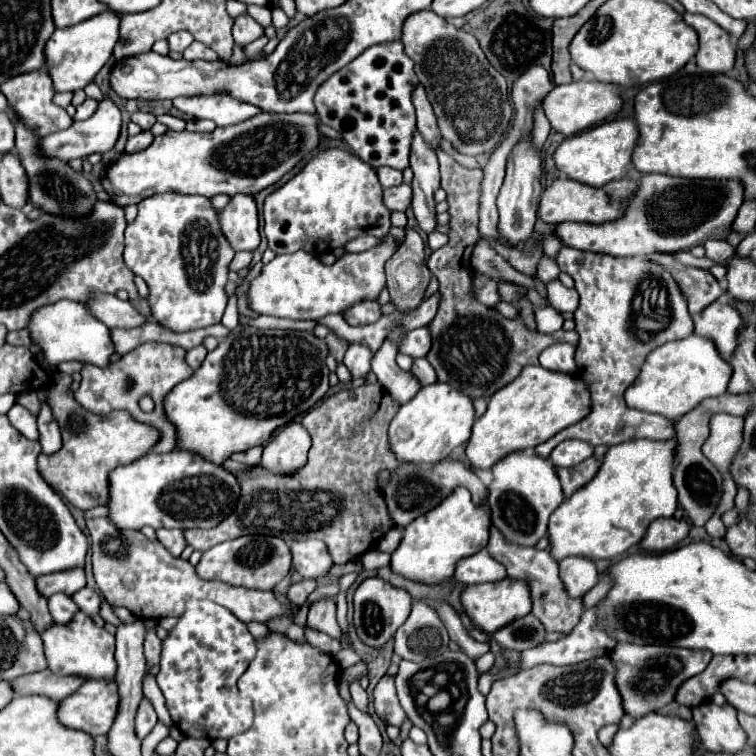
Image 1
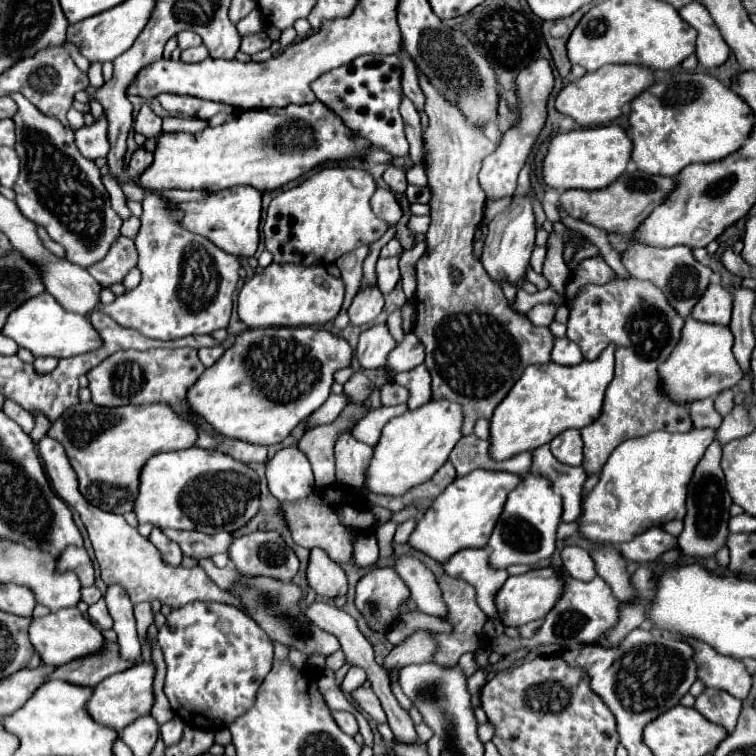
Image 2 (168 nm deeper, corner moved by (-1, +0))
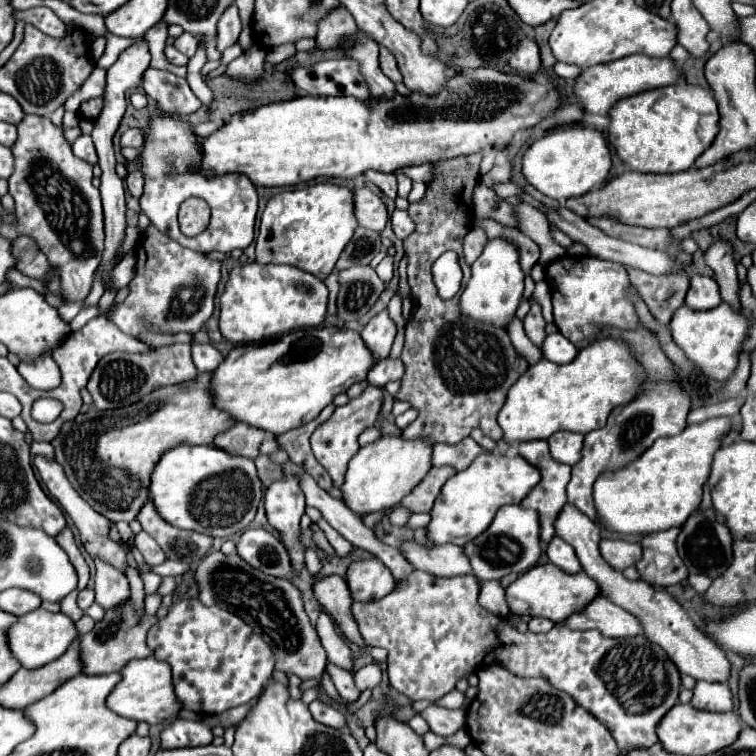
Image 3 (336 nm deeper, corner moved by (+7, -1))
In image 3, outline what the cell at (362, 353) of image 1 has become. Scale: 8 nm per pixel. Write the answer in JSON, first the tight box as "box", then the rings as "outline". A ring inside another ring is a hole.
{"box":[361,311,395,359],"outline":[[[381,311],[379,315],[375,315],[361,331],[361,339],[365,341],[367,349],[371,349],[371,353],[379,359],[379,357],[387,357],[395,339],[395,323],[389,319],[387,311]]]}

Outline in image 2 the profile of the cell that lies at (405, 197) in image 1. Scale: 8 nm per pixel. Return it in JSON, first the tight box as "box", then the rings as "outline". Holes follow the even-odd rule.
{"box":[371,188,401,224],"outline":[[[377,188],[375,190],[375,194],[371,198],[371,208],[387,224],[397,224],[401,218],[401,208],[397,204],[397,198],[389,188]]]}

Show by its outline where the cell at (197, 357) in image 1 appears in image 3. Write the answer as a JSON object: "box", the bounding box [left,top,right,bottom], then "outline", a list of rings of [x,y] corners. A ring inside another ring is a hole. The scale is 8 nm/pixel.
{"box":[191,343,223,373],"outline":[[[193,343],[191,355],[193,355],[193,363],[195,363],[195,367],[199,369],[199,373],[215,371],[215,369],[219,367],[219,363],[223,361],[223,355],[221,355],[211,343],[207,343],[207,345]]]}

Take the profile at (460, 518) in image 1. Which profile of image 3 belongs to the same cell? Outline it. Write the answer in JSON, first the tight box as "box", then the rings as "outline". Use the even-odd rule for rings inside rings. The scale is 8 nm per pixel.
{"box":[425,453,541,545],"outline":[[[497,453],[479,455],[465,471],[455,473],[443,485],[431,509],[431,521],[425,527],[427,539],[433,545],[443,545],[449,541],[455,545],[467,545],[467,541],[473,541],[491,525],[501,505],[505,505],[507,501],[515,503],[523,501],[523,497],[529,493],[529,489],[535,487],[539,479],[541,479],[539,471],[519,455],[517,457],[505,457]]]}

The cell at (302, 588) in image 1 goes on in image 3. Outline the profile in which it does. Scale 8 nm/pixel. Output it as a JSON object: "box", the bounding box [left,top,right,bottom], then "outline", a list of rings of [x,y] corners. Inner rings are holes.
{"box":[351,571,681,755],"outline":[[[413,571],[405,581],[399,581],[397,587],[383,599],[369,603],[353,603],[351,613],[357,621],[363,641],[373,647],[385,647],[389,651],[389,681],[391,685],[407,695],[411,701],[427,699],[435,703],[445,693],[455,689],[455,683],[463,675],[475,673],[479,667],[491,665],[493,661],[507,667],[519,677],[545,677],[553,687],[569,693],[577,705],[593,713],[613,735],[623,755],[629,749],[647,749],[657,743],[655,725],[659,719],[677,703],[681,673],[677,665],[663,653],[663,649],[651,643],[643,635],[635,637],[603,637],[599,631],[571,631],[563,627],[553,627],[549,633],[519,633],[513,629],[507,619],[501,619],[477,603],[479,583],[475,577],[433,577],[429,573]]]}

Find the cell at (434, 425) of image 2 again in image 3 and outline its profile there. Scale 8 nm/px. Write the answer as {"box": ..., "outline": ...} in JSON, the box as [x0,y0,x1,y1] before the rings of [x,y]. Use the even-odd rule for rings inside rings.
{"box":[341,435,433,515],"outline":[[[381,435],[377,441],[367,443],[359,449],[359,453],[349,461],[349,469],[345,473],[345,483],[341,487],[343,501],[357,513],[365,515],[371,511],[383,511],[399,503],[419,481],[427,475],[433,455],[433,443],[427,439],[407,441],[405,437]]]}

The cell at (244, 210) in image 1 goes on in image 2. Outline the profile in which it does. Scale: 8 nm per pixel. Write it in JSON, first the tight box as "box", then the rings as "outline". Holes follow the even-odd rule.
{"box":[175,186,261,258],"outline":[[[235,186],[219,192],[207,192],[207,198],[199,202],[183,202],[175,204],[179,210],[183,210],[181,226],[193,234],[205,236],[217,248],[235,254],[251,258],[259,244],[259,218],[261,218],[261,192],[253,186]]]}

